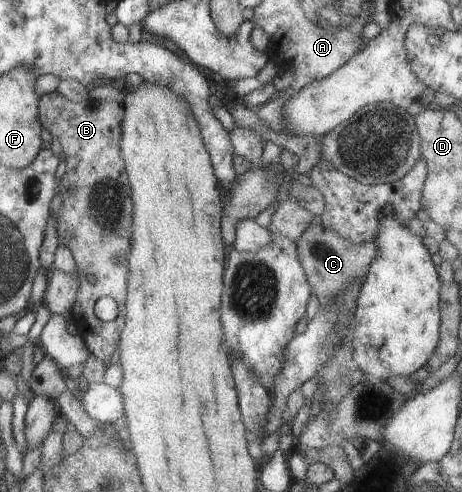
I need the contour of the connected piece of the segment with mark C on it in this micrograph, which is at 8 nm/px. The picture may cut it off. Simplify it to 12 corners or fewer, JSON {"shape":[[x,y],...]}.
{"shape":[[322,223],[295,241],[318,309],[359,285],[374,242],[350,243]]}

